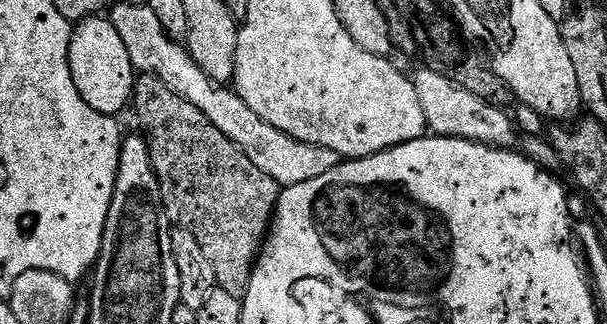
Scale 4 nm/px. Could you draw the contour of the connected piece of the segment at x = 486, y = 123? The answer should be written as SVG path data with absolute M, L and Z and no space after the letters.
M429 69L421 70L416 73L413 72L414 88L416 89L416 97L420 97L420 109L424 109L427 128L435 136L444 139L467 139L473 143L483 143L489 147L510 149L515 146L516 135L514 139L514 123L506 116L507 112L503 108L484 101L484 97L480 97L476 93L468 93L468 89L456 85L456 81L451 79L449 74Z

